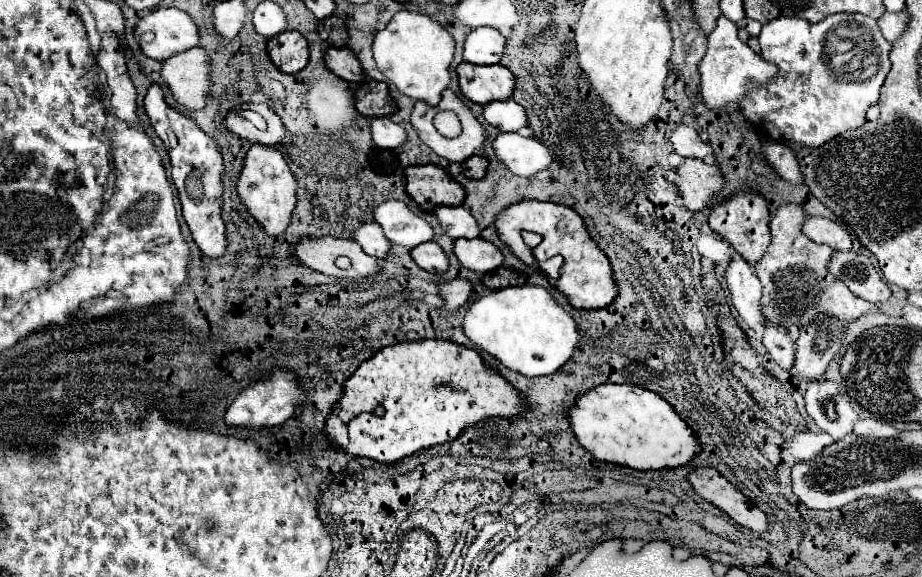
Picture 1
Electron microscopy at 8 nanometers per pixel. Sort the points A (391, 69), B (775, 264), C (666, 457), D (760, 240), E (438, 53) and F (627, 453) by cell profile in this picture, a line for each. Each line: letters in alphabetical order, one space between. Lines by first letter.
A E
B
C F
D

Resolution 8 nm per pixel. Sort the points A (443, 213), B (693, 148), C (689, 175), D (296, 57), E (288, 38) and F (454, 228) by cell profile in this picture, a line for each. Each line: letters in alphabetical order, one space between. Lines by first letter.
A F
B
C
D E

